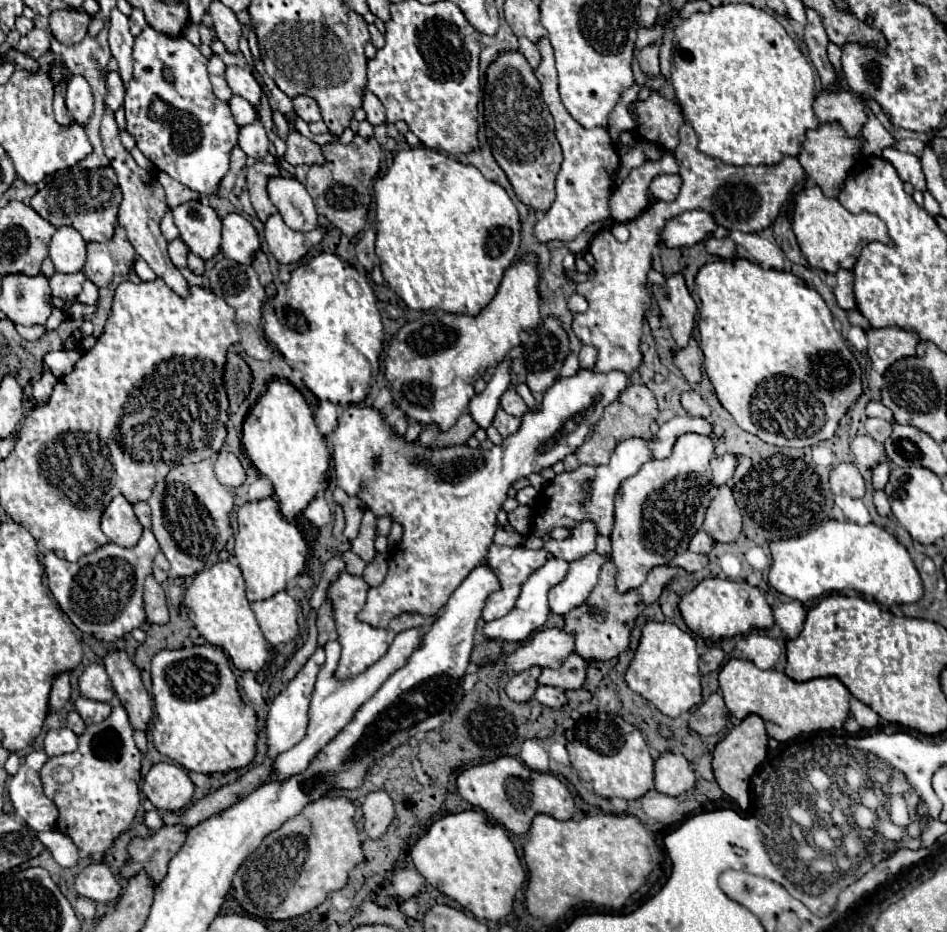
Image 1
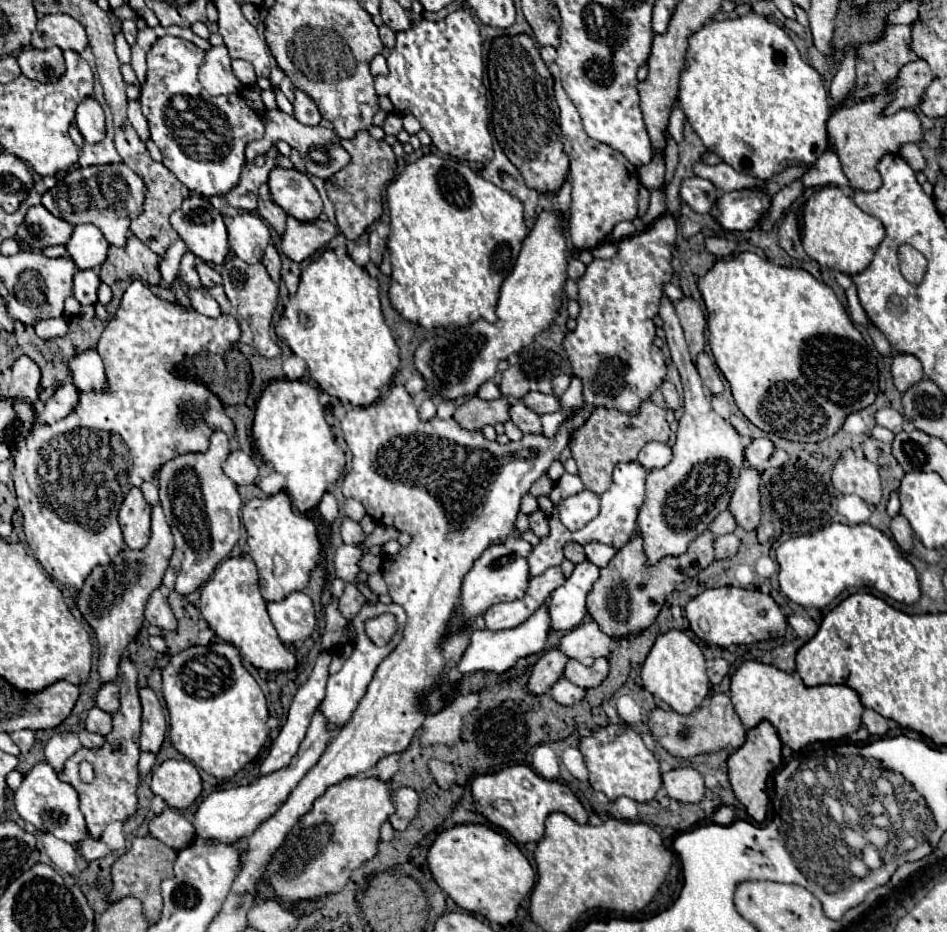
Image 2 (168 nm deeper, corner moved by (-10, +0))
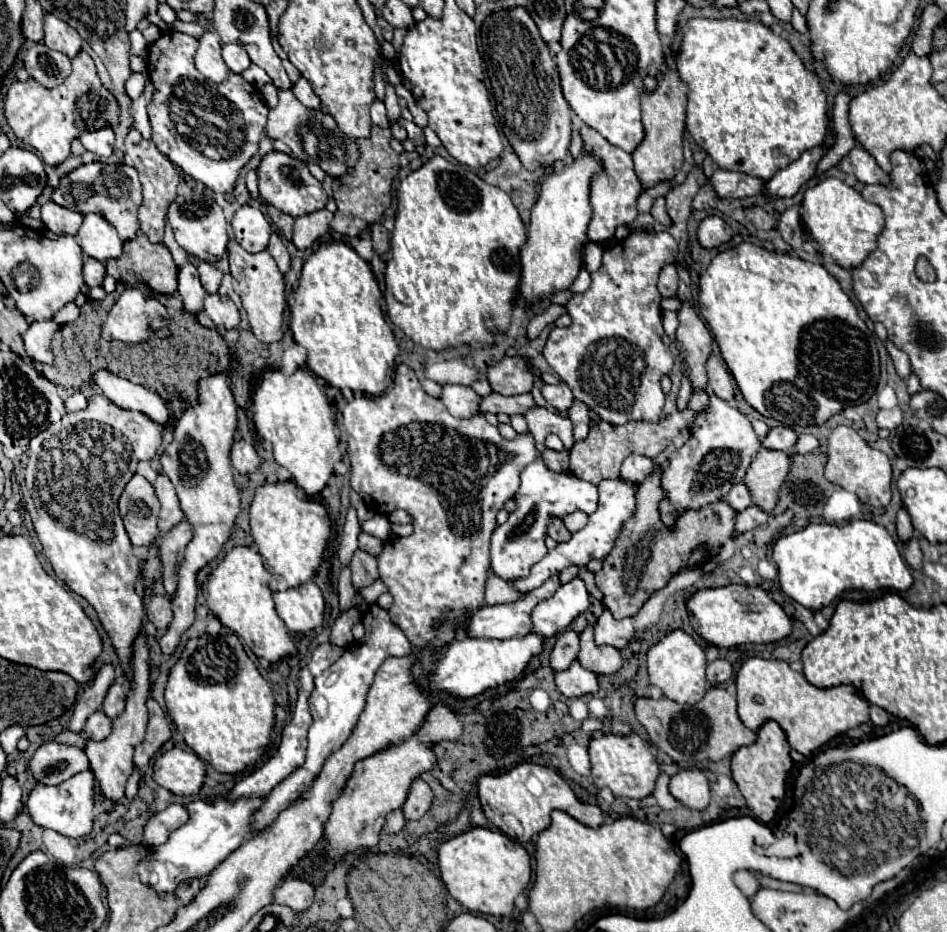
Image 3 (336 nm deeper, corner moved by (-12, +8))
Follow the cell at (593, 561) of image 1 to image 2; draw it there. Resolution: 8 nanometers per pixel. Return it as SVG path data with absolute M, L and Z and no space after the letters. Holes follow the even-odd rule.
M583 561L575 565L573 575L565 581L565 585L557 587L551 593L549 601L549 619L551 619L551 631L571 631L575 629L585 613L585 599L591 591L593 583L599 577L599 567L595 567L589 561Z

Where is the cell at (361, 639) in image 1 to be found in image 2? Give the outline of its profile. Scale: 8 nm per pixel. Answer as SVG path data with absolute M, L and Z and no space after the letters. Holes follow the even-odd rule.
M383 603L363 605L363 609L353 617L353 625L355 625L355 631L357 631L357 643L355 643L355 647L353 647L353 653L351 653L349 659L345 661L343 669L341 669L339 673L335 673L335 675L329 677L329 681L327 681L327 695L325 695L325 699L323 699L321 707L319 707L319 711L323 713L323 717L325 717L325 721L327 721L327 727L329 727L331 731L341 729L341 727L351 719L351 715L353 715L357 703L361 701L361 697L363 697L365 691L367 691L367 685L369 685L369 681L371 681L371 677L373 677L377 665L379 665L379 663L397 647L397 643L401 641L403 627L405 627L405 611L403 611L399 605L393 605L393 603L391 603L391 605L383 605ZM383 613L395 615L395 619L397 619L397 631L395 631L395 635L391 637L391 641L389 641L387 645L377 647L377 645L367 637L367 633L365 633L365 621L367 621L367 619L373 619L373 617L379 617L379 615L383 615Z

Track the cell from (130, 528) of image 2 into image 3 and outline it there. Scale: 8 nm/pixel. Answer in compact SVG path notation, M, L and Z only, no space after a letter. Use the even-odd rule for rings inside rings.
M135 473L127 483L119 499L119 513L133 545L151 545L157 539L159 501L145 477Z

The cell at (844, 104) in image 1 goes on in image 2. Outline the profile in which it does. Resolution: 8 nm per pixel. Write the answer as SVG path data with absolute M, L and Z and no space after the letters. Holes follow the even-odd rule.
M923 59L907 63L901 69L899 77L887 85L887 89L895 91L895 101L889 103L885 113L889 115L899 109L915 109L921 103L923 91L931 85L931 79L931 69L927 67L927 63L923 63Z

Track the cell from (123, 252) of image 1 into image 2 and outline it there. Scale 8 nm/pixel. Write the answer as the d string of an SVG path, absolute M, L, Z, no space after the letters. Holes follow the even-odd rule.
M131 235L125 247L111 245L109 257L99 269L99 277L107 285L113 285L119 279L141 279L149 285L159 285L159 261L161 257L157 253L153 253L145 243Z

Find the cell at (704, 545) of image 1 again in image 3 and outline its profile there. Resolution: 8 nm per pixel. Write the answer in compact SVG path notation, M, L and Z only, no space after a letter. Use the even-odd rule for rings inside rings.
M737 483L737 485L731 487L729 495L725 497L725 503L731 505L739 513L739 511L743 511L743 509L747 509L751 505L751 495L749 495L749 491L747 491L747 487L743 483Z

